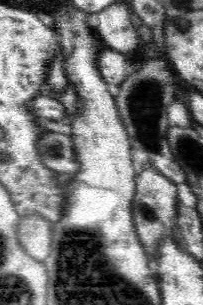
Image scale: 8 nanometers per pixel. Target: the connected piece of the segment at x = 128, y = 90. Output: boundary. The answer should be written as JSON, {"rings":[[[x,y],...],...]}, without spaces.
{"rings":[[[163,57],[149,59],[141,64],[139,69],[129,68],[123,83],[119,83],[119,91],[115,103],[125,130],[129,134],[131,153],[136,169],[141,168],[141,163],[150,162],[150,165],[161,175],[169,178],[173,183],[187,183],[187,174],[175,161],[168,140],[169,122],[167,121],[167,106],[171,99],[177,97],[173,73]]]}

